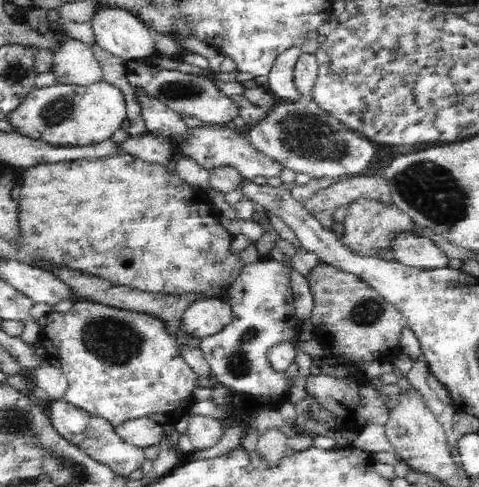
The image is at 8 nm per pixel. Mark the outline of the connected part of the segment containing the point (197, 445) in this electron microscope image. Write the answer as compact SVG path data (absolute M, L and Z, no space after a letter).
M190 415L190 422L185 431L195 451L212 448L223 436L226 428L214 418L203 415Z

